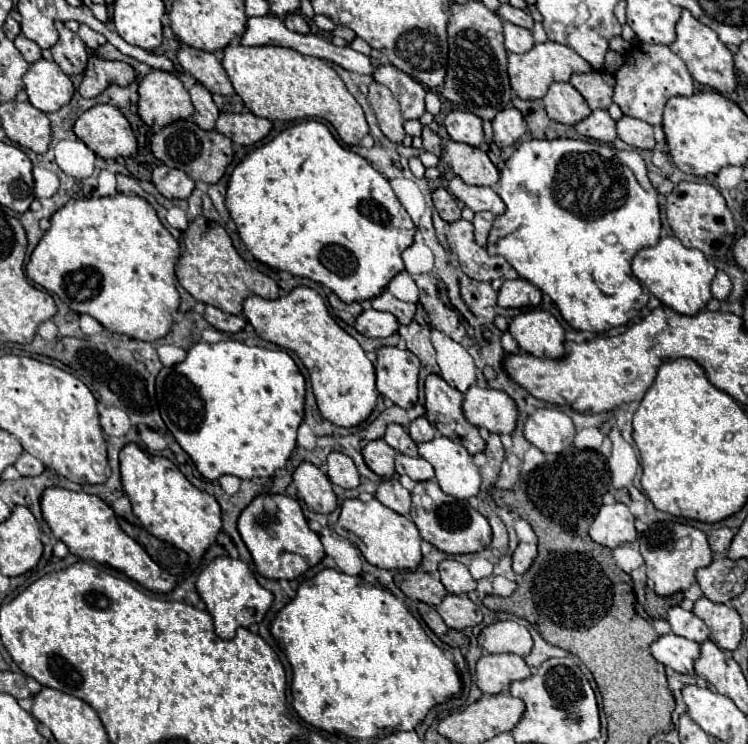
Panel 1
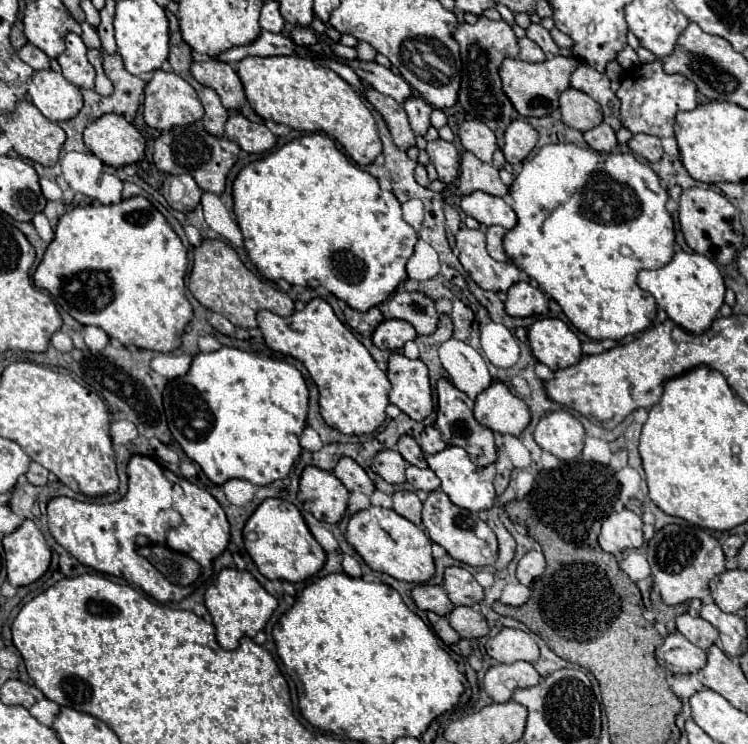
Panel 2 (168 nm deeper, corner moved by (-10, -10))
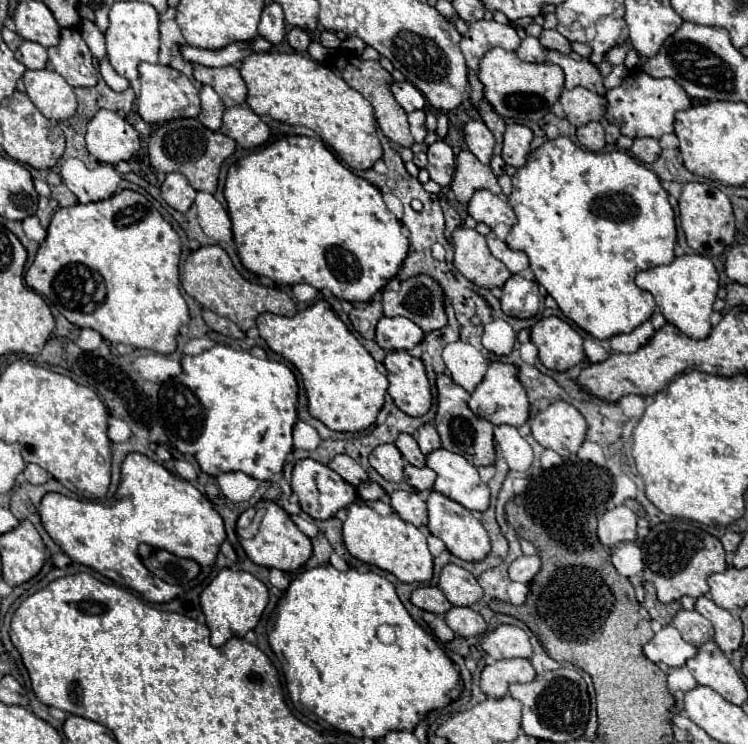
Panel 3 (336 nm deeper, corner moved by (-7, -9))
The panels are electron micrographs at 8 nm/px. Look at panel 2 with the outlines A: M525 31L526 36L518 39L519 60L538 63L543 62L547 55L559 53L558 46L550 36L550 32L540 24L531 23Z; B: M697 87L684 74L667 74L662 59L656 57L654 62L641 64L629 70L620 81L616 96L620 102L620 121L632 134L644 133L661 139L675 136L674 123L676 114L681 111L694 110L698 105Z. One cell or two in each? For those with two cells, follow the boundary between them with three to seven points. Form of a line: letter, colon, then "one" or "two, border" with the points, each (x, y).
A: two, border (525, 37), (532, 39), (547, 54)
B: one

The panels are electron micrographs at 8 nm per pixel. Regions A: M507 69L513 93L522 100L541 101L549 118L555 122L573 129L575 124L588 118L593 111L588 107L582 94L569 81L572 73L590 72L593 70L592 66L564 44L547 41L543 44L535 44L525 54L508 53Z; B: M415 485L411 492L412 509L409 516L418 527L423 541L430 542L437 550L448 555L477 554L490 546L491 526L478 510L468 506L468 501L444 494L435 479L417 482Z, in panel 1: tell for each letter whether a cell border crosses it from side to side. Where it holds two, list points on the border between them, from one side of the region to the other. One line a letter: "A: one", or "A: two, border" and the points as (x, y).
A: two, border (569, 81), (555, 80), (547, 88), (541, 100)
B: one

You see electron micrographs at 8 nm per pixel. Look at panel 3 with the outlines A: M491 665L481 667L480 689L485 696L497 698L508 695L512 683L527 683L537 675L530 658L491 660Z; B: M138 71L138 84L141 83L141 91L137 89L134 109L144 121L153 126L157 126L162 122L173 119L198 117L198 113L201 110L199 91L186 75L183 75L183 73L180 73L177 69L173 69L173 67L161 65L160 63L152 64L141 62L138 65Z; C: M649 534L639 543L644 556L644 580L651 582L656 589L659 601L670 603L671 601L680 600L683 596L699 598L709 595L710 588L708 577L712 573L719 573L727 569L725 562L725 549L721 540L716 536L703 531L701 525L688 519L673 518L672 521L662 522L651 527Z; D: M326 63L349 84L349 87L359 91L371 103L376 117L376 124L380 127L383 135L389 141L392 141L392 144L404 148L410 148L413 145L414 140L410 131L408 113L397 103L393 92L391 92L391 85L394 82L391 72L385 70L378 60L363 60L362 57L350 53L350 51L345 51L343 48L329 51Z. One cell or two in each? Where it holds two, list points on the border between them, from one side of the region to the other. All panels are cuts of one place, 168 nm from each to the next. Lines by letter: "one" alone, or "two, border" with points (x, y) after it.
A: one
B: one
C: one
D: one

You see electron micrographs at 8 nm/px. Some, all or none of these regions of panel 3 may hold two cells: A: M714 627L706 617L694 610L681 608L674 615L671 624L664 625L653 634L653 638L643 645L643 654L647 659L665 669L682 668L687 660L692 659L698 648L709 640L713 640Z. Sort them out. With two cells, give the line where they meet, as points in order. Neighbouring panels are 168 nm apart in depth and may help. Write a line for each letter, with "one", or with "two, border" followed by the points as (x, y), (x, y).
A: two, border (671, 624), (686, 640), (698, 647)

